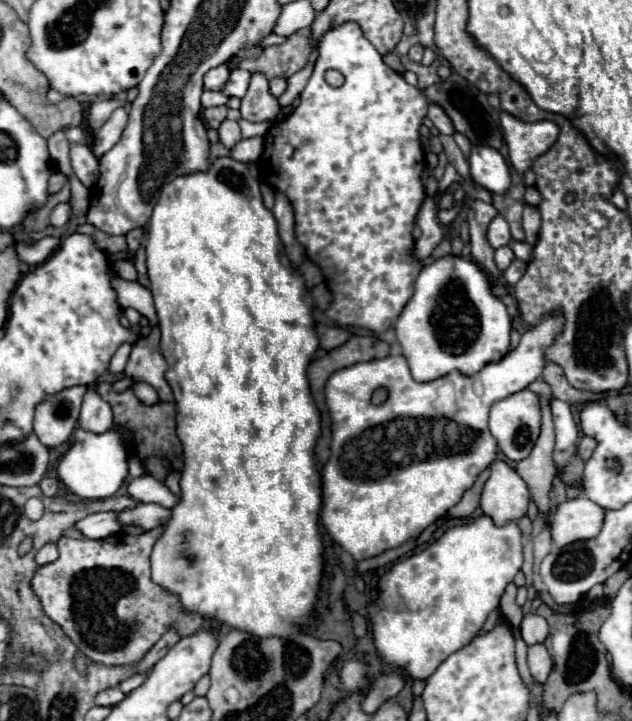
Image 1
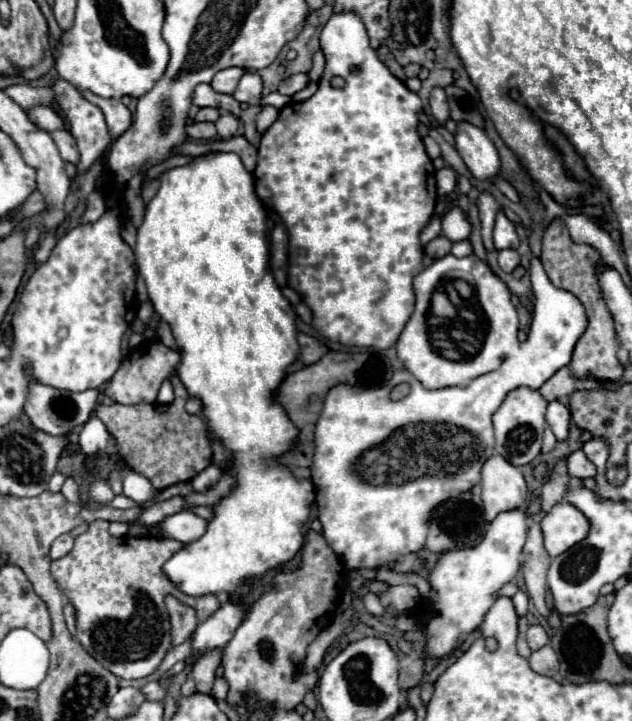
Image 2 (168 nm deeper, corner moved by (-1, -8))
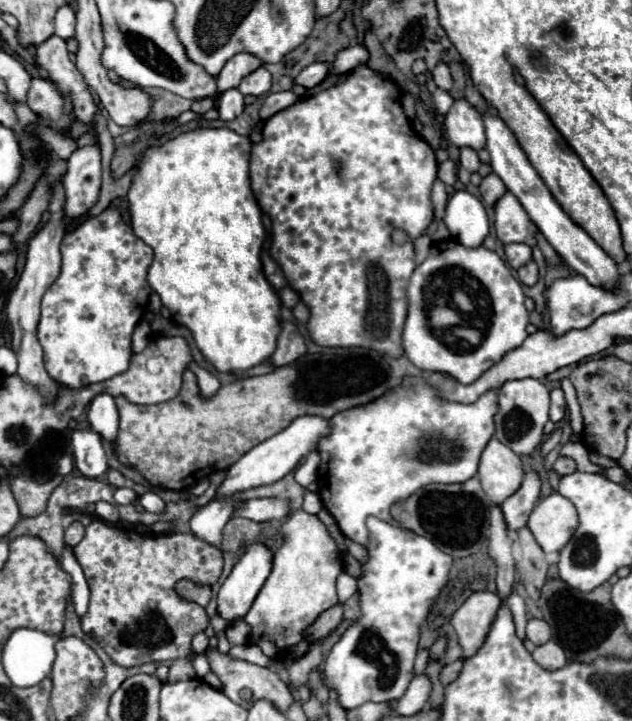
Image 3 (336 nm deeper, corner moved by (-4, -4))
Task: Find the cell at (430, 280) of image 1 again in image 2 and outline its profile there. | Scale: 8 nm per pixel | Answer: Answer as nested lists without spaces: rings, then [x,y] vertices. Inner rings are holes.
[[[445,255],[441,259],[435,259],[429,267],[425,267],[415,279],[413,279],[413,291],[415,291],[415,311],[411,319],[407,321],[399,341],[397,341],[397,355],[407,371],[411,371],[427,389],[441,389],[441,387],[465,387],[479,375],[485,375],[489,371],[495,371],[503,359],[509,355],[509,351],[519,343],[517,331],[519,331],[519,319],[517,309],[511,303],[511,291],[507,285],[487,267],[487,263],[475,255],[469,257],[455,257]],[[443,277],[455,277],[465,279],[473,287],[473,299],[467,303],[467,309],[473,311],[473,319],[469,325],[469,333],[477,335],[483,343],[471,343],[471,345],[453,345],[453,353],[439,353],[429,343],[429,331],[427,331],[427,311],[433,291],[437,289],[439,281]]]

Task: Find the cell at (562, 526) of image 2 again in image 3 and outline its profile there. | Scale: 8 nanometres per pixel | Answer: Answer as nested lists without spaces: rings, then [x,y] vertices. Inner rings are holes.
[[[552,493],[536,503],[528,529],[546,553],[560,551],[578,529],[578,511],[574,511],[574,505],[566,497]]]

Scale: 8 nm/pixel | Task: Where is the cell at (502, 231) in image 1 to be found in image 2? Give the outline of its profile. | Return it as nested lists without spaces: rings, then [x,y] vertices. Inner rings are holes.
[[[503,211],[497,213],[493,241],[495,241],[495,249],[499,249],[499,251],[501,249],[517,249],[519,247],[519,237],[515,233],[515,225],[505,217]]]

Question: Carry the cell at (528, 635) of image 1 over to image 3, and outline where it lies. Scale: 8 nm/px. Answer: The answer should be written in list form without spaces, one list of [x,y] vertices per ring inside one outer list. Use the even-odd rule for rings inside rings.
[[[530,619],[526,627],[526,635],[534,645],[542,645],[550,641],[550,627],[544,619]]]

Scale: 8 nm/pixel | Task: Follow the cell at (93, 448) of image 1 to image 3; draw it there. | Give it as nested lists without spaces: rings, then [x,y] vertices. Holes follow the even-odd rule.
[[[116,489],[116,491],[114,491],[114,501],[120,503],[120,505],[134,503],[136,499],[138,499],[138,495],[136,495],[132,489]]]

